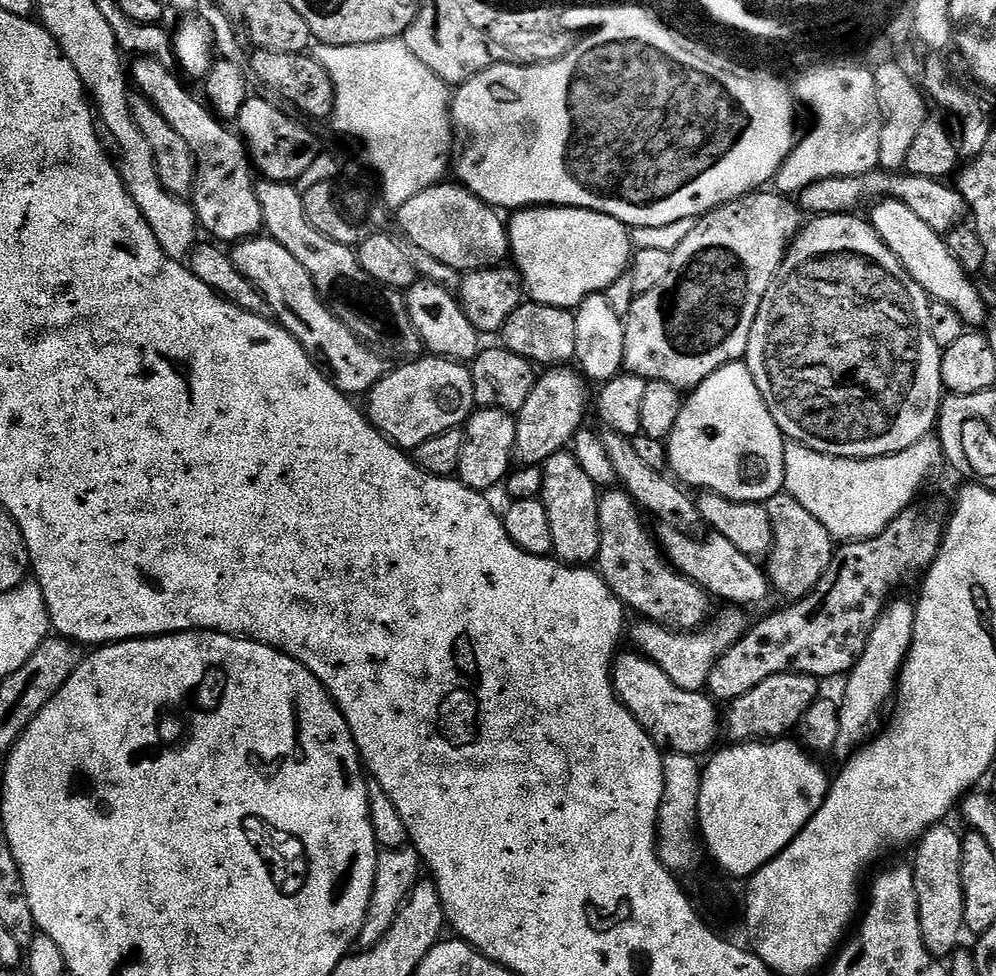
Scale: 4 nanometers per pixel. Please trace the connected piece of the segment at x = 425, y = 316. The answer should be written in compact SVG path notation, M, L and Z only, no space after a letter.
M417 279L415 284L406 290L404 305L408 308L410 322L414 322L414 330L418 330L421 345L431 355L441 356L447 360L471 362L482 351L482 333L466 318L464 308L459 299L435 280Z

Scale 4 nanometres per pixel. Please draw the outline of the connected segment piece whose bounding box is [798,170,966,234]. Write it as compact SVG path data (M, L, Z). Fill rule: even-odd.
M873 170L863 172L860 176L831 176L828 180L817 180L815 184L809 184L803 192L799 193L798 204L805 213L812 212L808 214L838 216L855 213L856 207L866 203L867 200L880 202L891 197L893 201L914 210L914 214L918 214L918 218L922 218L922 222L926 222L930 230L948 234L963 221L960 219L966 216L966 205L959 191L955 187L947 188L946 184L930 177Z

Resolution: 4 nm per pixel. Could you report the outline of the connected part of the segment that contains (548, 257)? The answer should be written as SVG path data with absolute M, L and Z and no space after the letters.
M533 206L530 208L521 208L511 213L512 221L507 221L508 230L508 246L510 249L511 259L514 261L514 267L520 273L521 281L526 289L527 295L531 297L535 303L545 304L546 306L554 306L555 308L575 309L577 305L583 303L585 298L596 293L603 293L605 289L623 275L630 266L630 261L634 255L632 247L632 238L628 225L618 222L614 218L610 218L601 212L595 212L589 208L561 208L559 206Z

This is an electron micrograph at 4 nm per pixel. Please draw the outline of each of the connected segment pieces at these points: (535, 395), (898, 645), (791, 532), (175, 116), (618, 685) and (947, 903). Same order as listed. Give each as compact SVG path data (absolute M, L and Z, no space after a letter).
M556 366L537 379L536 384L530 390L530 398L526 398L526 406L515 413L516 417L516 451L514 460L520 466L543 466L554 454L565 451L575 441L576 433L585 427L584 411L590 408L589 385L585 377L579 371L573 370L568 366Z
M911 603L891 604L881 611L876 624L870 630L862 654L843 681L844 700L839 705L838 734L834 747L834 752L840 756L847 757L853 750L869 743L881 731L880 715L893 699L900 669L904 667L907 654L912 649L916 609Z
M784 494L779 497L778 503L771 509L772 518L772 547L767 557L766 575L771 587L776 588L785 596L785 601L795 602L803 600L818 586L818 582L826 574L832 561L834 541L832 535L810 514L793 496Z
M147 58L137 59L135 63L133 68L131 65L130 76L135 86L140 87L137 88L139 95L148 99L149 105L166 120L168 127L194 157L190 207L199 227L203 231L205 228L213 236L209 236L213 241L228 246L259 237L264 227L264 215L258 206L256 184L248 173L250 160L245 145L241 141L239 144L235 134L227 132L224 129L227 127L184 89L185 81L169 65Z
M621 651L615 657L612 688L626 710L634 714L638 726L642 726L642 730L661 750L671 749L697 758L703 757L703 752L711 753L717 747L716 739L722 736L722 712L716 709L719 708L717 701L703 691L687 692L674 686L674 682L670 682L670 678L666 678L652 660L640 655L639 651L631 651Z
M941 822L928 829L915 845L916 861L910 864L915 898L918 902L918 922L922 926L922 942L937 958L951 957L961 947L960 935L965 935L964 895L962 894L962 836Z

